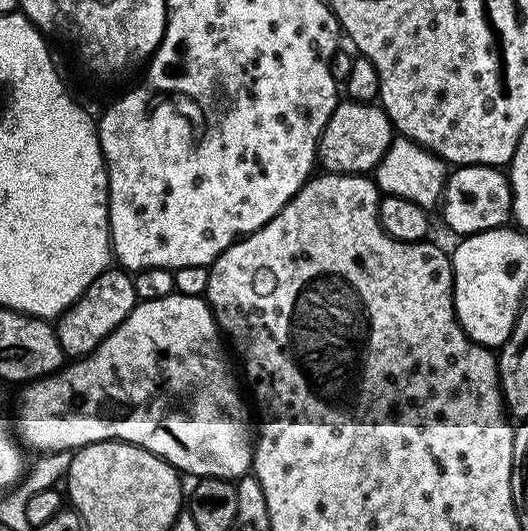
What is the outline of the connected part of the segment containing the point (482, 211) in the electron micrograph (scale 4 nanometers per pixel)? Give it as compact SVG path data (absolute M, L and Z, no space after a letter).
M467 164L457 166L448 173L445 181L445 193L441 195L439 212L445 215L445 224L458 237L475 235L479 231L491 230L508 225L511 220L511 186L508 175L500 167L487 164Z

